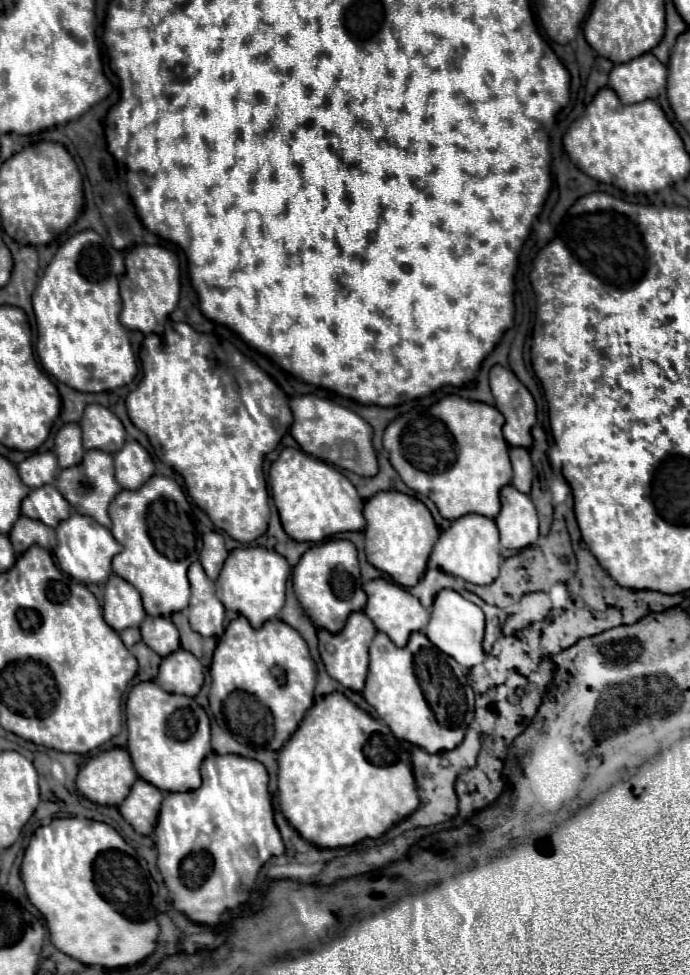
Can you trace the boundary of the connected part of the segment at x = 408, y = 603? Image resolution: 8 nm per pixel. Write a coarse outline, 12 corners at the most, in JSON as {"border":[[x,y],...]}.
{"border":[[386,579],[362,585],[366,615],[398,647],[430,615]]}

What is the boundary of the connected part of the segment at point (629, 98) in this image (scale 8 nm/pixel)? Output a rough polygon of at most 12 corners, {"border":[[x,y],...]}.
{"border":[[652,53],[614,65],[608,85],[626,105],[656,99],[666,65]]}

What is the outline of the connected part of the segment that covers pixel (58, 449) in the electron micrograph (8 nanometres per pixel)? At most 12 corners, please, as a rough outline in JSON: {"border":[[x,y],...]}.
{"border":[[64,425],[54,439],[58,465],[84,457],[80,425]]}

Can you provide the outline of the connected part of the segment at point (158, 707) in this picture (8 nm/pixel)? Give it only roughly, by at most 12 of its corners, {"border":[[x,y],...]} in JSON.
{"border":[[138,683],[128,753],[162,791],[200,787],[210,721],[190,697]]}

